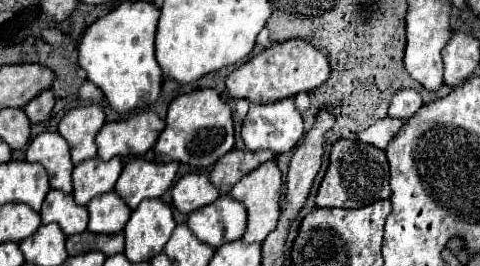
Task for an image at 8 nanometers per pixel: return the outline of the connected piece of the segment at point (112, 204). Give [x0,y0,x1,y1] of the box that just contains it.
[88,193,132,233]

